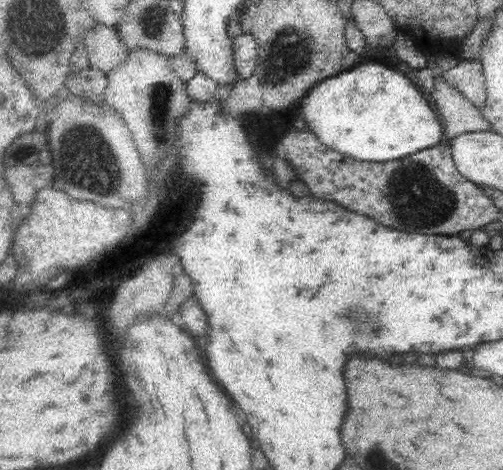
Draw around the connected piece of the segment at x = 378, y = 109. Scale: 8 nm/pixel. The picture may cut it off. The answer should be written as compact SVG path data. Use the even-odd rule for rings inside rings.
M377 63L327 78L301 100L306 127L326 147L363 162L395 161L435 148L446 142L443 126L425 95L409 79L403 72Z

